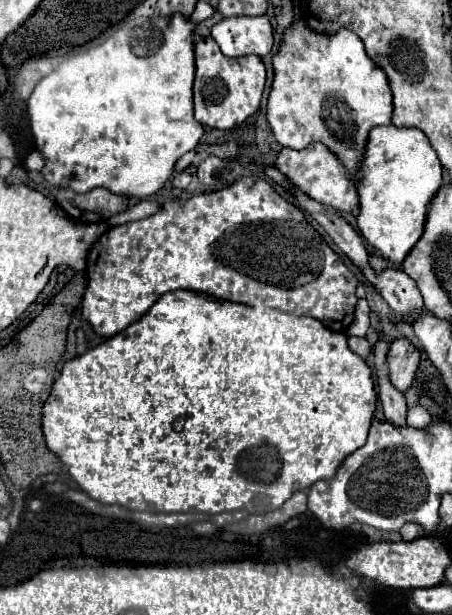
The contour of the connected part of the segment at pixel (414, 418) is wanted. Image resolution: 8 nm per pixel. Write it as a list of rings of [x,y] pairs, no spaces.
[[[413,406],[409,410],[409,426],[417,428],[417,430],[425,430],[431,424],[433,424],[433,416],[423,406]]]

